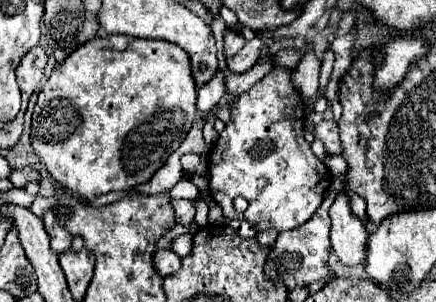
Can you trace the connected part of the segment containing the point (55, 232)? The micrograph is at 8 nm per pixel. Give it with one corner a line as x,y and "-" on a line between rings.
52,209
44,215
42,221
44,221
44,227
46,227
48,235
50,235
50,247
52,247
52,251
56,251
58,255
64,253
64,251
70,251
72,235
64,231
64,227
58,223
58,219
56,219
56,215
54,215

